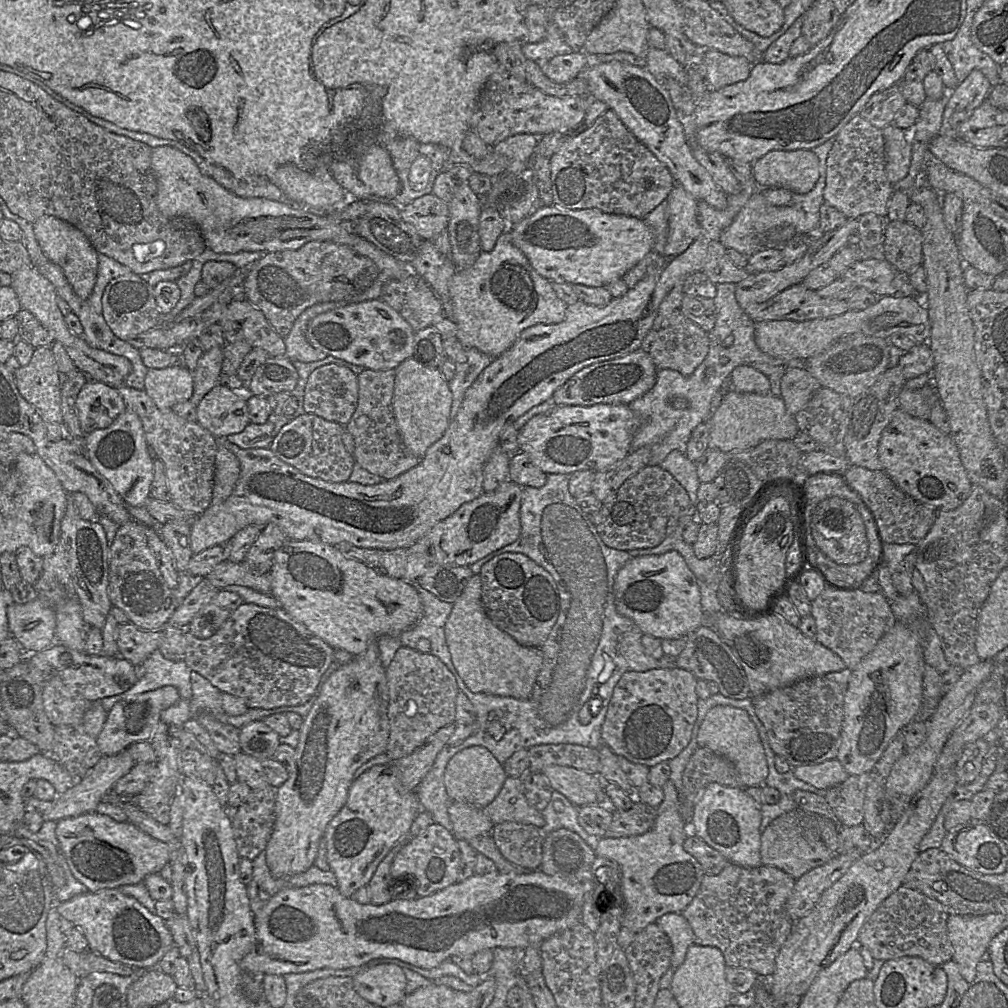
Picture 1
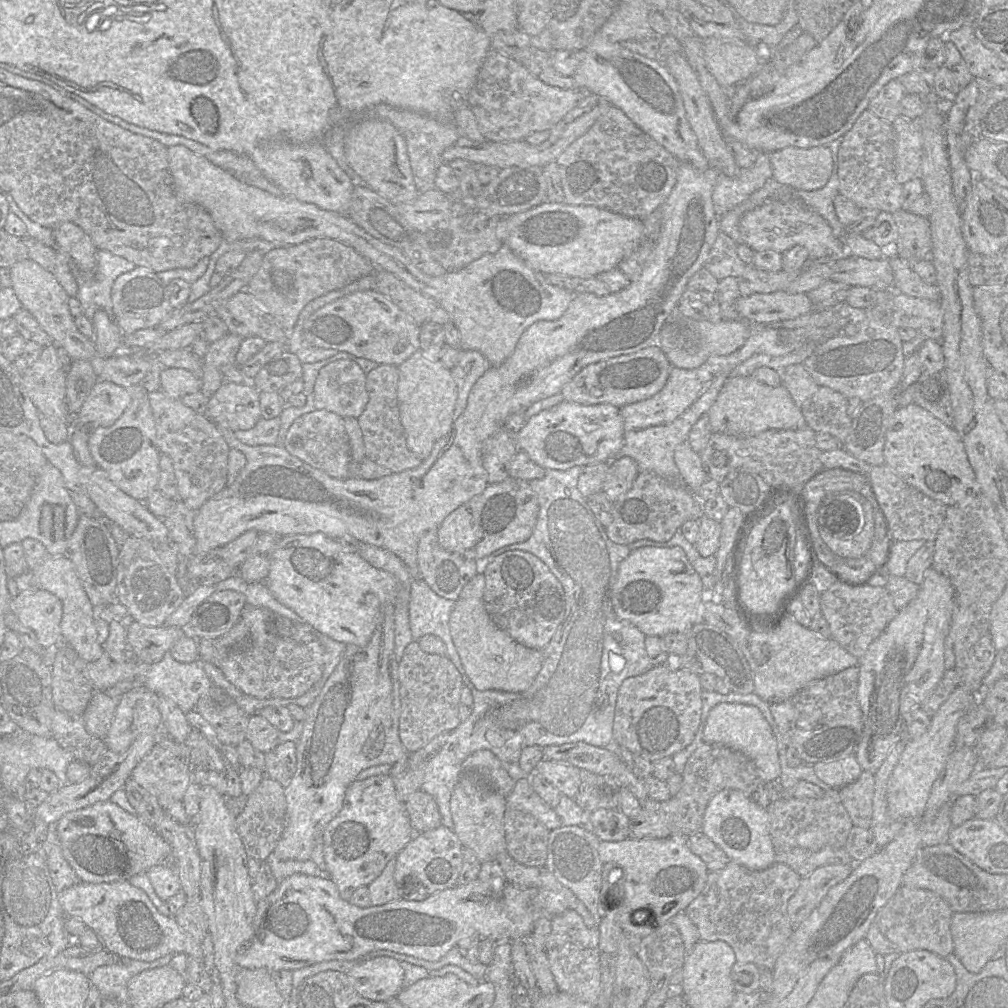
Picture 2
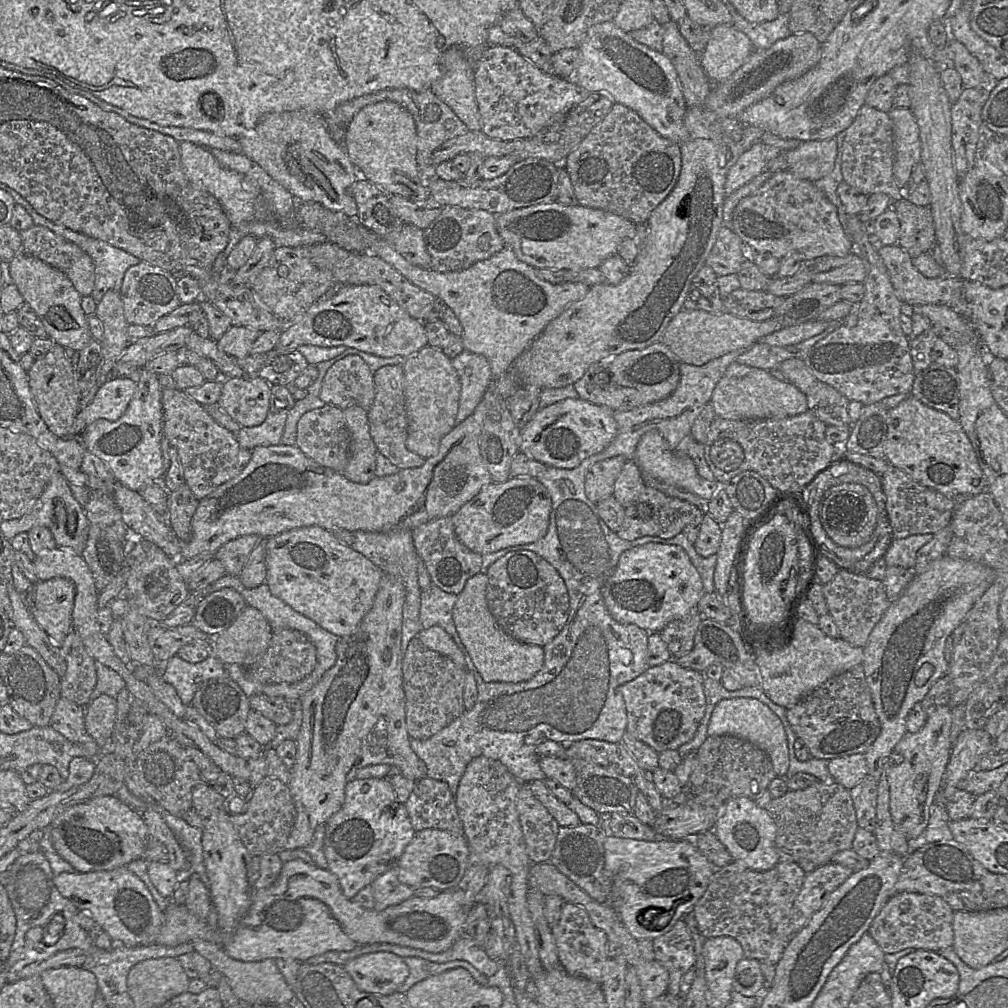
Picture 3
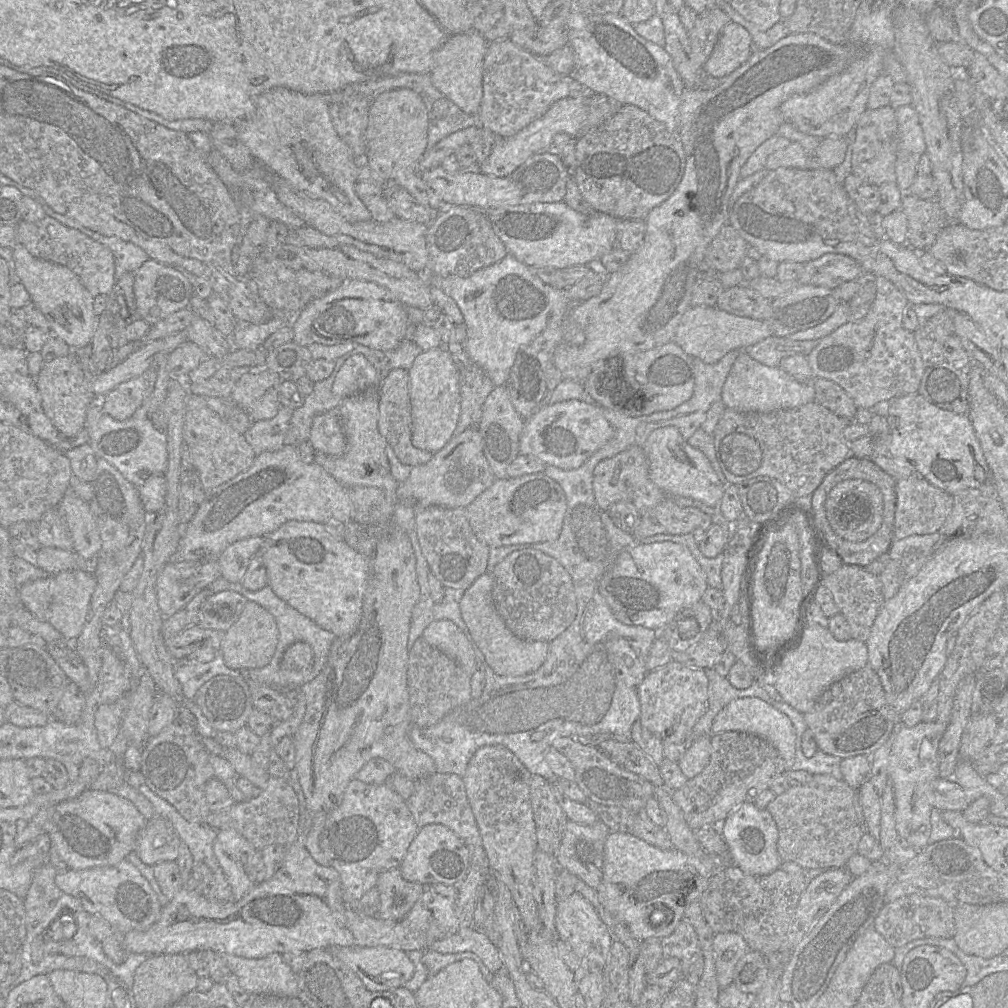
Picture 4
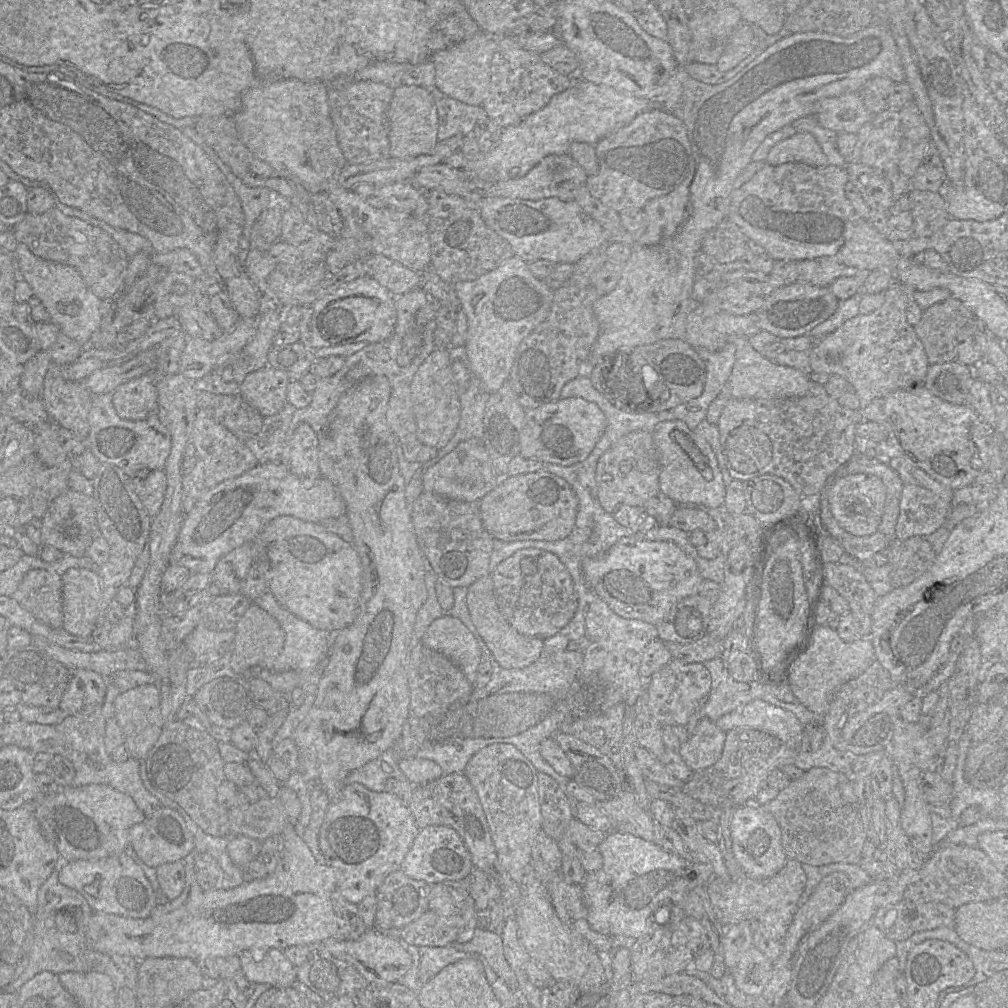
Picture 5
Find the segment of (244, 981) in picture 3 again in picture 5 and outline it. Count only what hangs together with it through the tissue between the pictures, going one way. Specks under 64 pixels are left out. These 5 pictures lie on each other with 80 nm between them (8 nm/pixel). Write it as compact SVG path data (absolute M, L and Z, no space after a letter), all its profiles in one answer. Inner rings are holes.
M278 948L267 950L259 961L253 957L253 953L241 952L241 973L249 982L256 984L268 984L270 987L290 987L296 980L296 968L285 956L284 951Z

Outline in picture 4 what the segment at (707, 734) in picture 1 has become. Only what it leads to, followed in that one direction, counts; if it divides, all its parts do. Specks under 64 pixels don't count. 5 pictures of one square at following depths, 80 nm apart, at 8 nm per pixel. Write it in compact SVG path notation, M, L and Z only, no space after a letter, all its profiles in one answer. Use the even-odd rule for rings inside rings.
M743 697L732 700L715 716L711 734L727 731L748 732L768 740L784 760L786 771L793 766L796 755L796 732L791 719L758 697Z

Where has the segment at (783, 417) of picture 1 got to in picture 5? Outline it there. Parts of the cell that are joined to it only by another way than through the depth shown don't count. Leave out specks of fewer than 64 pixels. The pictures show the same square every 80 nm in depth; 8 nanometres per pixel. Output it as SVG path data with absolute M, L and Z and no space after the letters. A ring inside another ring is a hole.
M748 337L734 339L735 363L728 380L728 393L737 399L784 399L802 397L809 393L810 377L798 369L783 366L762 356L753 348Z

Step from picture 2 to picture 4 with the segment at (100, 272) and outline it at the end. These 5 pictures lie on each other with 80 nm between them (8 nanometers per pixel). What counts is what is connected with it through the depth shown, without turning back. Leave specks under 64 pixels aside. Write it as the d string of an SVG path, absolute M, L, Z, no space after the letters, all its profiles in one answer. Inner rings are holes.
M84 227L84 234L91 239L106 246L115 259L116 279L126 273L133 273L143 263L150 260L144 250L131 242L123 241L117 237L108 237Z

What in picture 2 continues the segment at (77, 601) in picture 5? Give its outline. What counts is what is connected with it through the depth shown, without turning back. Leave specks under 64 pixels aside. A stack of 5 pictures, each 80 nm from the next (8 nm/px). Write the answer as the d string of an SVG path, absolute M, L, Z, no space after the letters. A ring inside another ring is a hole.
M42 589L22 592L12 599L11 611L34 632L43 648L59 648L62 644L62 602L54 594Z

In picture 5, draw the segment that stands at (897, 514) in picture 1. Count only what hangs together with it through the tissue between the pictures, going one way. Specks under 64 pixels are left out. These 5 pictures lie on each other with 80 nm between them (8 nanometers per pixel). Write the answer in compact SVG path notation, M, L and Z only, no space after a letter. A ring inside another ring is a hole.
M905 484L896 524L896 539L931 535L948 520L952 499L918 485Z

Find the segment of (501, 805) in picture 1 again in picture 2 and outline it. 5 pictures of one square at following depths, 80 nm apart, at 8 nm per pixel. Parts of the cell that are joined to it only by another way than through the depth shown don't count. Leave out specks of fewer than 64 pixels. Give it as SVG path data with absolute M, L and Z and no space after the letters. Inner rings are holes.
M529 777L515 782L512 791L506 796L506 801L507 809L531 814L549 830L562 826L554 808L544 802L533 790Z

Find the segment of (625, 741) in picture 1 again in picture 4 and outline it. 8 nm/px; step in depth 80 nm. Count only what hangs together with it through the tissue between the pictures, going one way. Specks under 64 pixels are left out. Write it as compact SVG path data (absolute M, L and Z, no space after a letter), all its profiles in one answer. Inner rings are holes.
M671 660L647 672L638 688L638 695L641 724L662 741L682 742L691 735L696 722L708 709L708 677L702 668Z

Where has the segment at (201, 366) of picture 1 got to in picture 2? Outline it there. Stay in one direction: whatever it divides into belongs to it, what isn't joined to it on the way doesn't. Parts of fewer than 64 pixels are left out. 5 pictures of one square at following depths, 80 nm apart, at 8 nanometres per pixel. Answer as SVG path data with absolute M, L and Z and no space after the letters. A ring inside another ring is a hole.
M227 333L212 343L202 359L201 392L211 397L223 384L224 368L235 364L236 354L244 338Z

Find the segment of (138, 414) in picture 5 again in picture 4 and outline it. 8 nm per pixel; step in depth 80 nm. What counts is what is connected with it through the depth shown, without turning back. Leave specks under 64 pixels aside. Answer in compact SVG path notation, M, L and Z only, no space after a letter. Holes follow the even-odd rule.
M143 377L119 384L102 397L103 411L117 421L127 420L141 406L146 391Z

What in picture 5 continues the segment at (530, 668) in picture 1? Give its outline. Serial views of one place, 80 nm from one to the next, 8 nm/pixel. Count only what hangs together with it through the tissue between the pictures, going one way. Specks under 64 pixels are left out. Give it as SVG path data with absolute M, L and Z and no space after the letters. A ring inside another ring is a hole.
M492 575L475 581L467 592L467 607L478 635L491 652L493 659L505 669L524 668L537 661L544 648L544 639L520 634L502 615L494 596Z

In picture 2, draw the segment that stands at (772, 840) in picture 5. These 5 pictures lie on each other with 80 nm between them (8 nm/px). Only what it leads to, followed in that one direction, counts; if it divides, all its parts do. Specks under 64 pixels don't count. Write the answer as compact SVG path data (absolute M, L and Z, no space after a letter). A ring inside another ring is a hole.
M724 789L709 801L701 831L734 861L750 870L762 871L776 863L776 851L770 834L770 816L750 795L737 789Z

